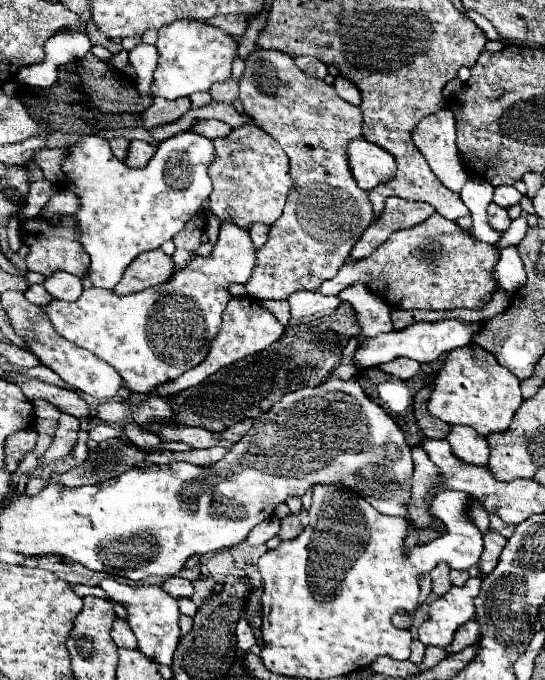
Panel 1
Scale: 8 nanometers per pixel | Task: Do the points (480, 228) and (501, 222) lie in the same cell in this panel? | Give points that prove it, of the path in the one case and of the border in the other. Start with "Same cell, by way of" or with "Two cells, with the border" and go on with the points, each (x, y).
Two cells, with the border (493, 203), (489, 204), (488, 208), (489, 224), (491, 225), (491, 228), (494, 228), (496, 231), (502, 233)

